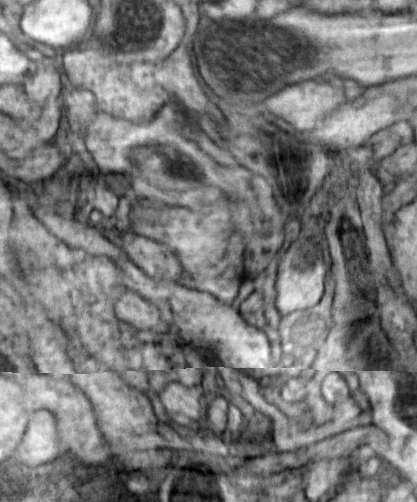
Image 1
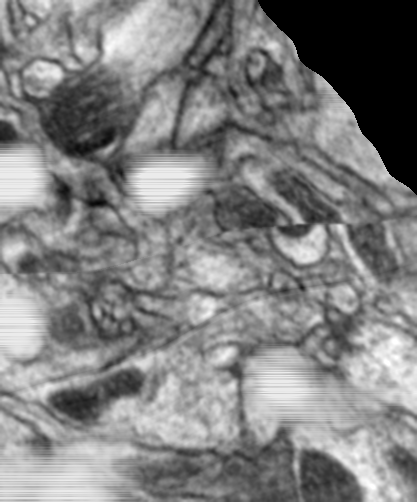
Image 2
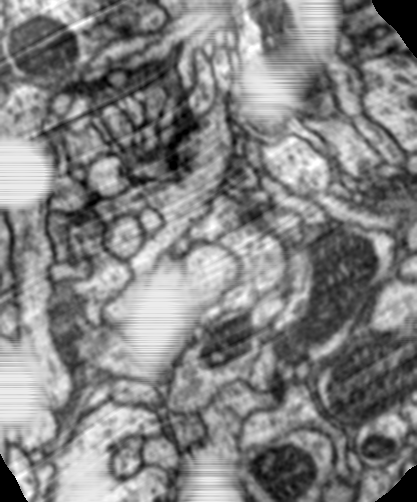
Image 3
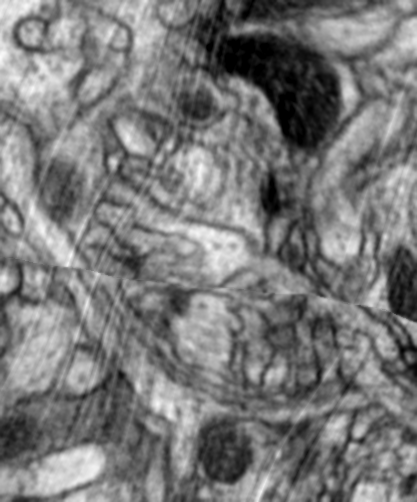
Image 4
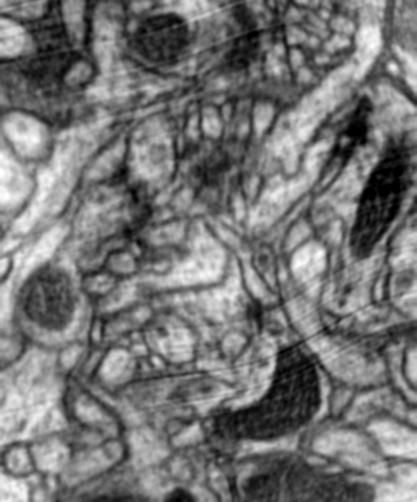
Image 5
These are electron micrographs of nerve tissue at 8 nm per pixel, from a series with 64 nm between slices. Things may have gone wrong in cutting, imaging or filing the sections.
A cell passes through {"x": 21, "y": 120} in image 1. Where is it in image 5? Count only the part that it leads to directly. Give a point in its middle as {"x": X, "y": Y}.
{"x": 18, "y": 460}

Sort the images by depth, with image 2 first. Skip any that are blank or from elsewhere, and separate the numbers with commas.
2, 1, 3, 4, 5

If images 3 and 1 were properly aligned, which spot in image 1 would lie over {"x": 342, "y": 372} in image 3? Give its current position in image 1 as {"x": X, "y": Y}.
{"x": 230, "y": 77}

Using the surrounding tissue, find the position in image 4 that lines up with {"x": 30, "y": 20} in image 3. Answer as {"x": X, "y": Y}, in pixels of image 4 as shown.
{"x": 229, "y": 480}

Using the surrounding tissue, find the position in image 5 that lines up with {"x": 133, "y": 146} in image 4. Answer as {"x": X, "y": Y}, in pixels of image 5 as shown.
{"x": 116, "y": 355}

